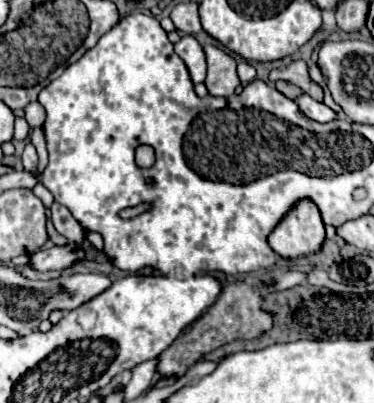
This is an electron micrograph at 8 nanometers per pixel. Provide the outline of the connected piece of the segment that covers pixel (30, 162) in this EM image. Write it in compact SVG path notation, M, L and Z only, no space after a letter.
M32 143L26 145L24 155L22 155L22 161L24 161L24 167L26 167L28 171L32 171L32 169L36 167L36 163L38 163L38 155L36 155L36 149L34 149Z

